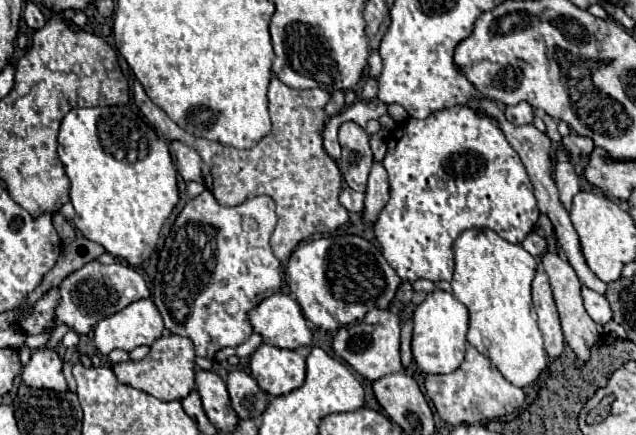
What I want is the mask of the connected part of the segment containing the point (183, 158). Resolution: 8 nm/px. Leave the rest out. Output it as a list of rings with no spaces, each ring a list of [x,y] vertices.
[[[173,141],[171,143],[171,149],[175,153],[175,165],[177,165],[177,171],[181,173],[183,181],[189,183],[189,181],[197,181],[197,183],[203,183],[203,177],[201,177],[201,157],[197,155],[197,151],[181,141]]]

